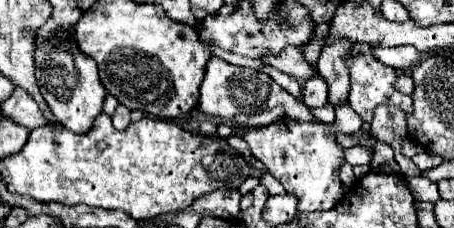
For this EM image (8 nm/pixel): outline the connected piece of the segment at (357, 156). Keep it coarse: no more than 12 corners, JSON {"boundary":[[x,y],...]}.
{"boundary":[[346,148],[344,158],[352,166],[370,166],[372,150]]}

